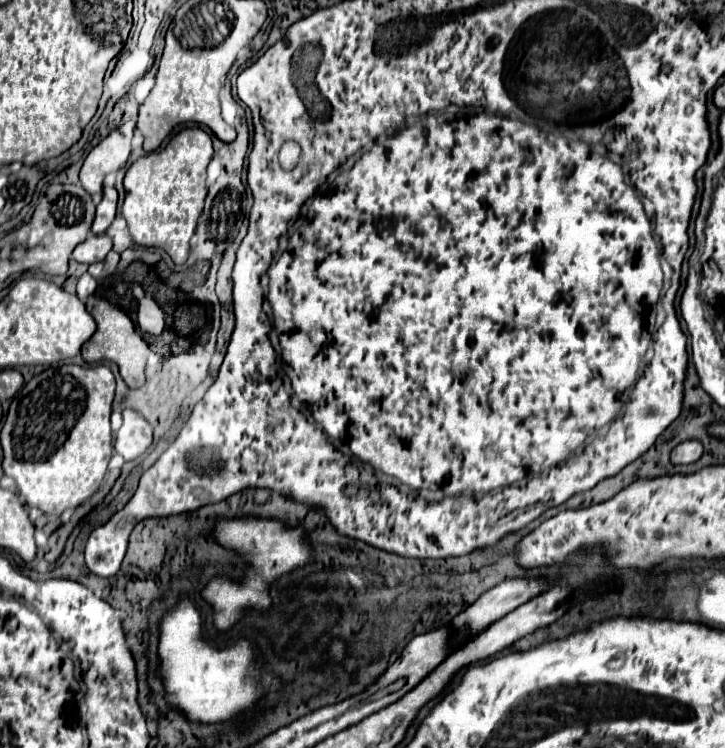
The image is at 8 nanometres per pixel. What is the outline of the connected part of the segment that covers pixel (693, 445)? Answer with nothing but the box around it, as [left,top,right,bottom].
[672,440,702,464]

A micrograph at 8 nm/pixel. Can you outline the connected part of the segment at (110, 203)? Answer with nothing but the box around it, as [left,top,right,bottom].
[92,186,118,234]

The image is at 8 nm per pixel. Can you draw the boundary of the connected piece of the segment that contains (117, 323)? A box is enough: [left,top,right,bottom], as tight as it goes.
[82,296,150,388]

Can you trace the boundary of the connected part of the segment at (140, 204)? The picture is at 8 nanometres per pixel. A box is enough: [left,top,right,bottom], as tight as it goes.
[122,128,212,264]

